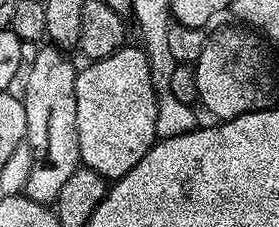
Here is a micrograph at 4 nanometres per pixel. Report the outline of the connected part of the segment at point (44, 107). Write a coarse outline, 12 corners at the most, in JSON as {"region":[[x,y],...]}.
{"region":[[56,46],[23,76],[24,195],[52,205],[81,164],[78,69]]}

